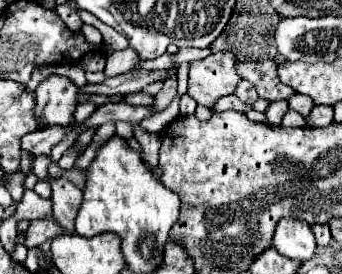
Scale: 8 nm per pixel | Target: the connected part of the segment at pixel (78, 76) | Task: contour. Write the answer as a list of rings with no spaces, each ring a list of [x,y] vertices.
[[[72,63],[72,65],[56,65],[54,67],[54,73],[72,79],[72,83],[76,83],[78,87],[84,87],[86,85],[86,81],[84,81],[84,69],[78,63]]]

